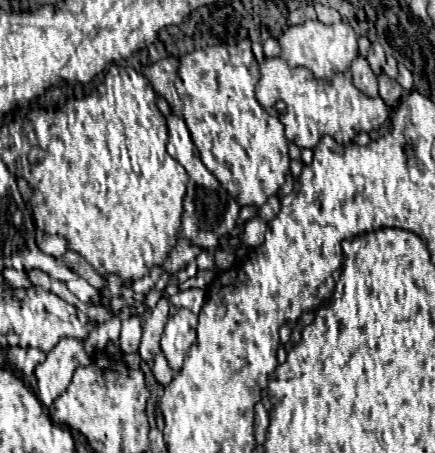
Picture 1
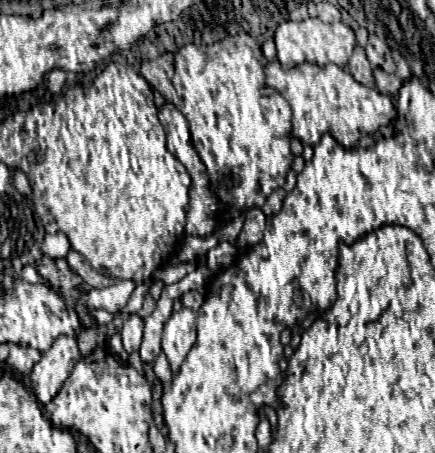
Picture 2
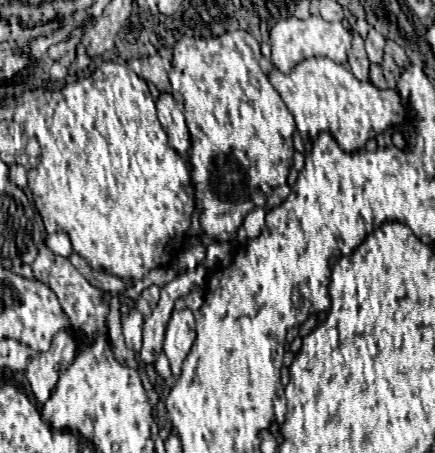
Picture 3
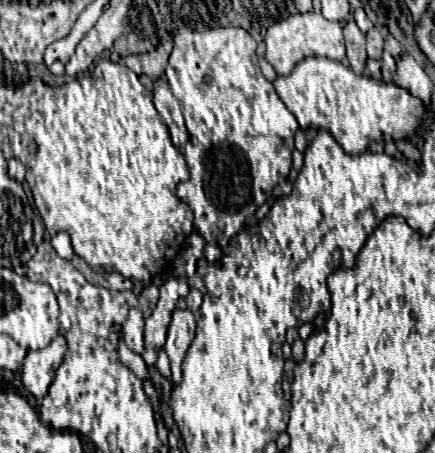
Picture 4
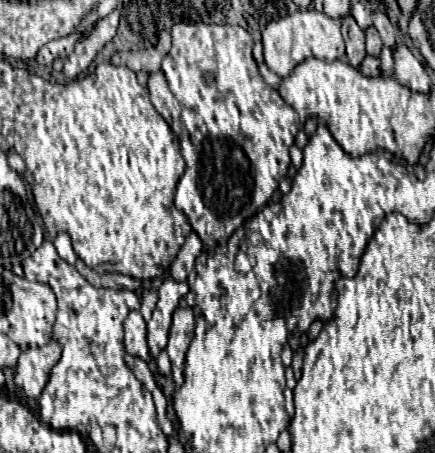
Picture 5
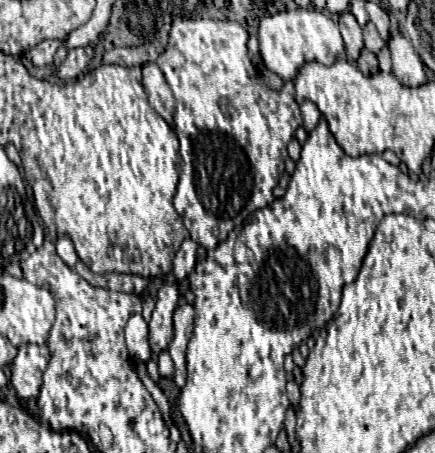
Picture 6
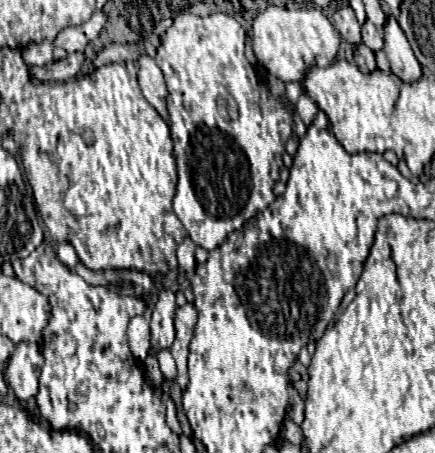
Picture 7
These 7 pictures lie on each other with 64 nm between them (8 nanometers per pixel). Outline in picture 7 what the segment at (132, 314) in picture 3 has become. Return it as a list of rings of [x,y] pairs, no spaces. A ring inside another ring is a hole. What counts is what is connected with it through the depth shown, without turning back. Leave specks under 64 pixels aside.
[[[134,316],[128,324],[128,346],[132,356],[138,360],[146,360],[150,350],[150,328],[144,316]]]

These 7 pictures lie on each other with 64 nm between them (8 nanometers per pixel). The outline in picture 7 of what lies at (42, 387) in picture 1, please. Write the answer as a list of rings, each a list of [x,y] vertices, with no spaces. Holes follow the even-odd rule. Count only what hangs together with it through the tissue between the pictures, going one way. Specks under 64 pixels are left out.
[[[28,342],[16,344],[16,350],[8,360],[6,378],[10,388],[16,392],[20,400],[36,396],[42,366],[44,366],[44,356],[38,344],[28,344]]]

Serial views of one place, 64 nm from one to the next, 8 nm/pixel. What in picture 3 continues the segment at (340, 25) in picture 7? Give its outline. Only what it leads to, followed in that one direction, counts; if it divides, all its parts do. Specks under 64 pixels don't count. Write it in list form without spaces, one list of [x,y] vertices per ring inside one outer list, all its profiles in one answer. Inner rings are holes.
[[[352,32],[352,36],[354,36],[354,40],[352,40],[352,50],[348,52],[350,72],[352,72],[358,80],[368,82],[368,80],[370,80],[370,74],[368,74],[368,70],[370,70],[370,60],[368,60],[366,50],[364,50],[364,40],[362,40],[356,32]]]

